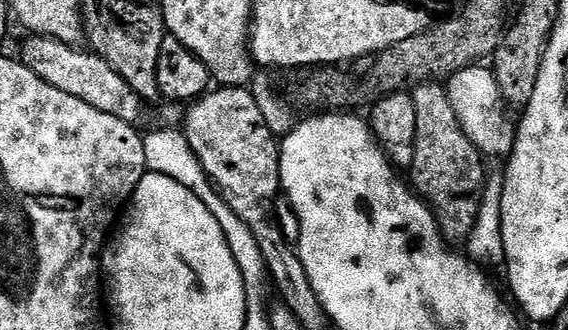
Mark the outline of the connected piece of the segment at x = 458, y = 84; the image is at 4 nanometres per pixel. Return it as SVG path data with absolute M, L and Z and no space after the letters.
M472 65L455 73L446 84L448 99L452 104L453 115L466 134L468 141L476 147L481 157L507 157L514 148L514 124L504 117L503 89L493 79L483 80L481 65Z

